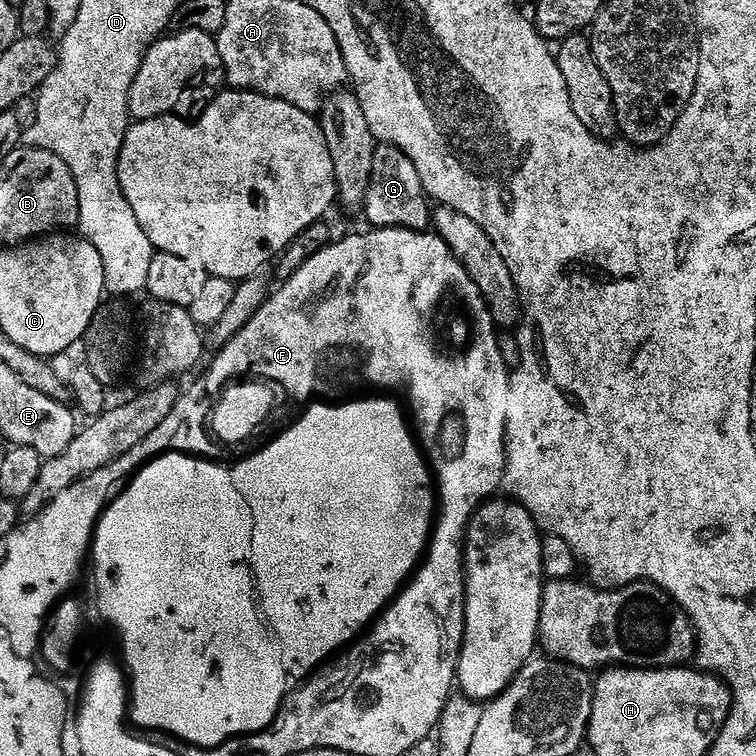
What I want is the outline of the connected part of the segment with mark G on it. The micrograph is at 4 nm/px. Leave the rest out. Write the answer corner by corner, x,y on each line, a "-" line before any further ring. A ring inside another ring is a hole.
380,144
374,154
374,170
370,174
370,190
366,190
366,198
362,205
362,213
369,220
373,229
377,228
405,228
411,232
429,231
432,224
433,209
430,205
430,197
422,186
422,178
418,178
418,166
402,150
398,150
392,144

